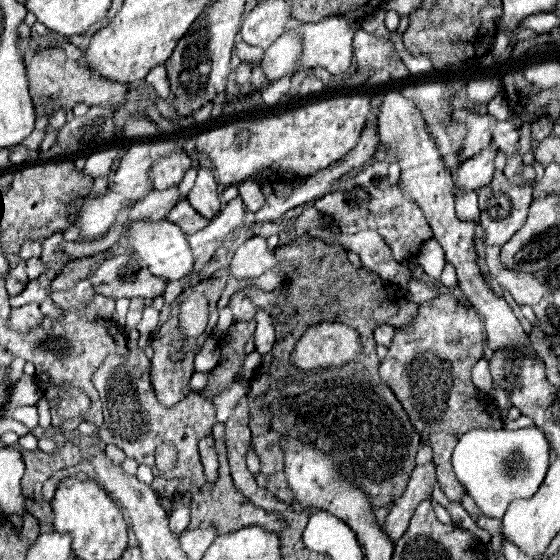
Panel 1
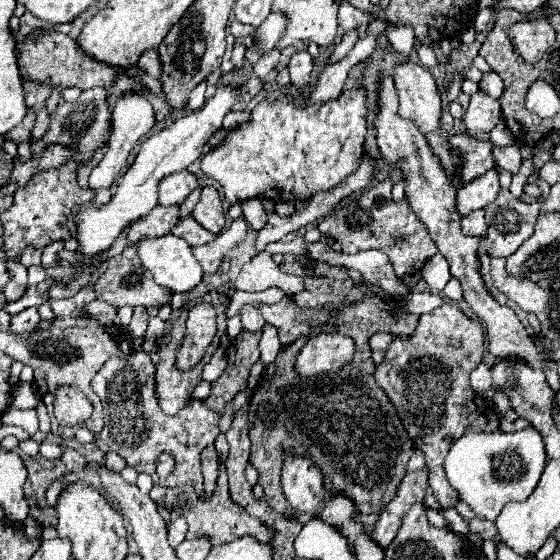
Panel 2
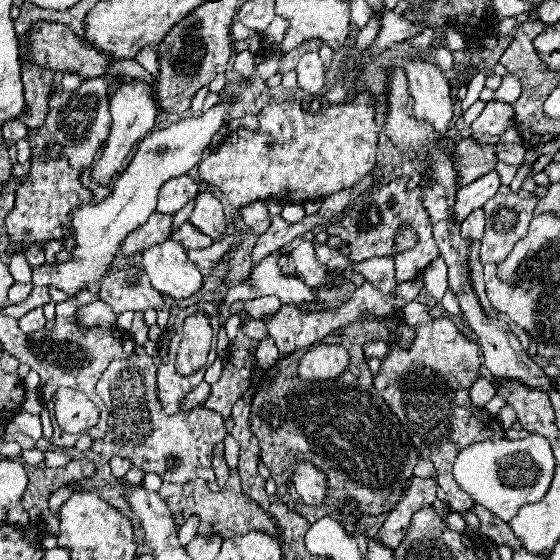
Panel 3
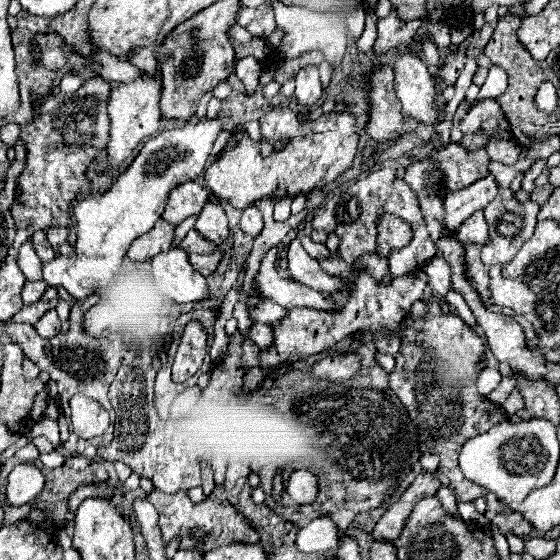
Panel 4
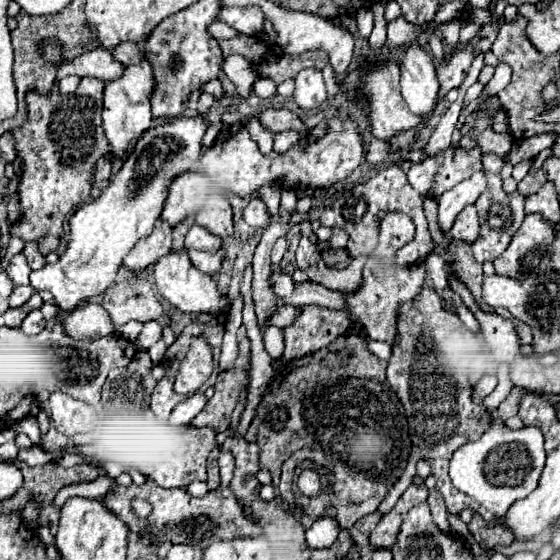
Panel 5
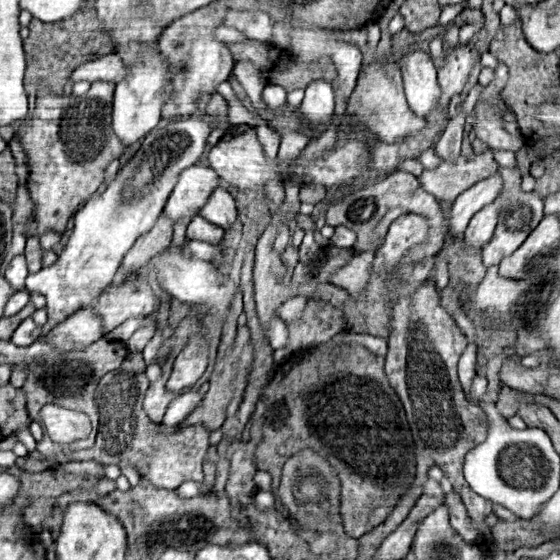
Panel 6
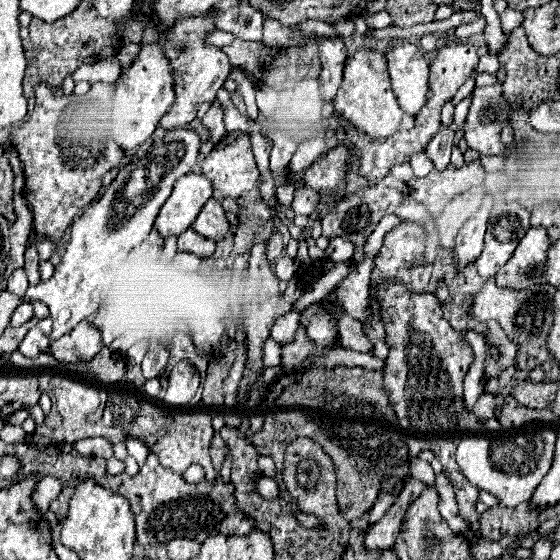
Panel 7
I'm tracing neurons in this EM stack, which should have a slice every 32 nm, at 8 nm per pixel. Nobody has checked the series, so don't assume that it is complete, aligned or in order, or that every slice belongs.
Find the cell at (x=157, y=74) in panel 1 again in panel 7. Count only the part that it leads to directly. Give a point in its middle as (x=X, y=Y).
(x=126, y=55)

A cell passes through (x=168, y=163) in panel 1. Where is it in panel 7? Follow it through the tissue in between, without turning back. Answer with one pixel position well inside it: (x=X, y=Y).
(x=191, y=192)

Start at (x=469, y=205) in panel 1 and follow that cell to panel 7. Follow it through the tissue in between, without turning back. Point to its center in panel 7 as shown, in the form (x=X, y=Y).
(x=469, y=244)

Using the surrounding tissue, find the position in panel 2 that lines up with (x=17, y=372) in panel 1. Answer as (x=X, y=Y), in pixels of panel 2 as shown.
(x=16, y=376)

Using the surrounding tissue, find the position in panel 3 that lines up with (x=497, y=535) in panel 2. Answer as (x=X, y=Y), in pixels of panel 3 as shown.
(x=511, y=536)

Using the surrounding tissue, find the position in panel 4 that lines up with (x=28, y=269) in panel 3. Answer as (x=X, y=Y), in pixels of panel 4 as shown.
(x=38, y=265)

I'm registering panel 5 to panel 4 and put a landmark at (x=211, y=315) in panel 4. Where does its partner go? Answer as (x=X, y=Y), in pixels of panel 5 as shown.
(x=220, y=323)

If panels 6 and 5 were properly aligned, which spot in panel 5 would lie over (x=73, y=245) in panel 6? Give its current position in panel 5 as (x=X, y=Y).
(x=71, y=247)

